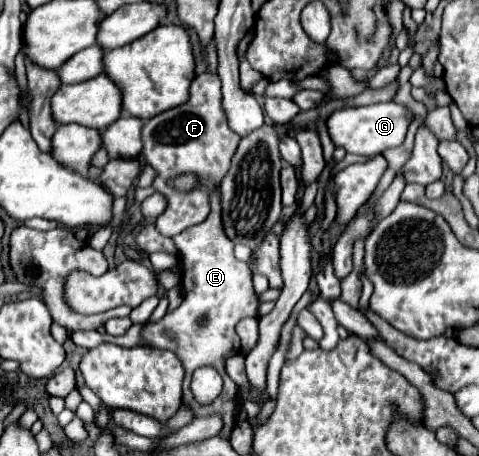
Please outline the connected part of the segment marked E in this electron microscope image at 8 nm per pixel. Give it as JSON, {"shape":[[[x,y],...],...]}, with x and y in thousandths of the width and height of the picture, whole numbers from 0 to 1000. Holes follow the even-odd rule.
{"shape":[[[459,406],[443,414],[438,423],[443,463],[434,480],[418,493],[401,493],[384,502],[376,515],[363,515],[359,529],[376,555],[376,581],[380,581],[380,634],[388,634],[388,651],[380,669],[355,686],[347,686],[334,704],[309,704],[296,717],[296,748],[301,752],[334,752],[334,765],[351,765],[372,779],[380,792],[388,822],[384,822],[384,849],[380,849],[380,888],[397,893],[405,901],[405,914],[434,914],[434,910],[459,910],[468,923],[463,945],[455,950],[468,963],[480,963],[484,941],[493,932],[489,901],[501,888],[497,875],[497,844],[476,827],[472,818],[472,787],[497,774],[497,748],[501,748],[489,717],[493,708],[514,691],[543,691],[543,656],[526,634],[526,594],[518,577],[505,577],[489,564],[489,533],[472,520],[463,498],[463,454],[459,454]],[[422,800],[451,800],[459,809],[459,822],[468,831],[468,853],[459,862],[459,875],[447,879],[443,893],[418,893],[405,884],[405,871],[397,862],[397,827],[405,809]]]}

